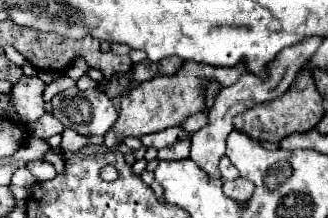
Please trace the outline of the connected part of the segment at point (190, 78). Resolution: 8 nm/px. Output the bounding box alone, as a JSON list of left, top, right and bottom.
[103,61,245,149]

